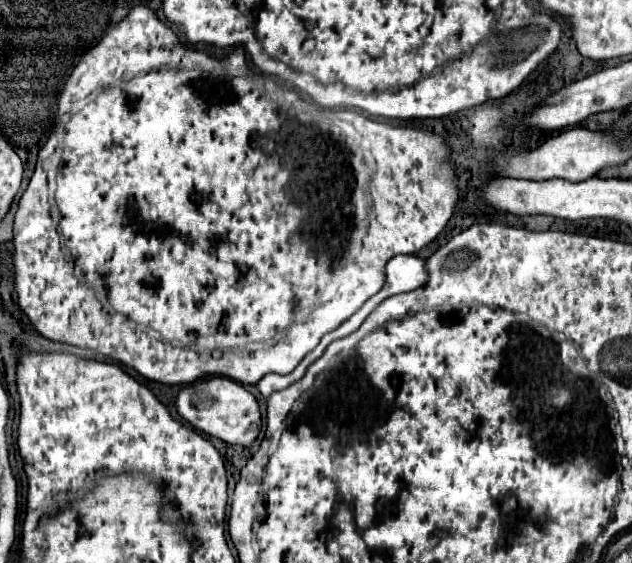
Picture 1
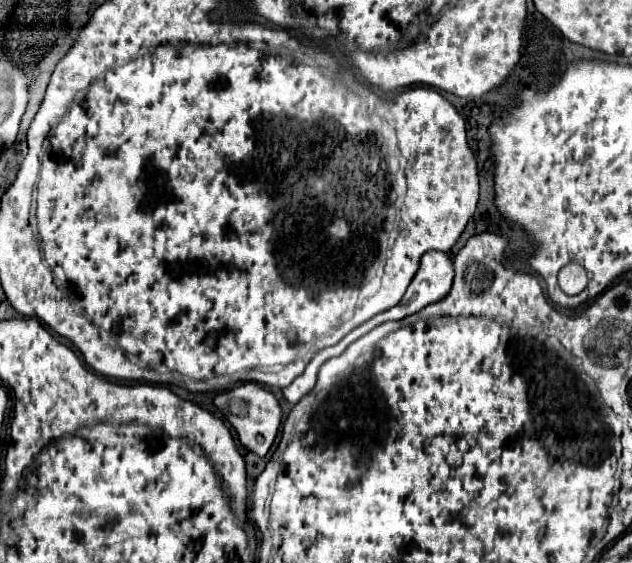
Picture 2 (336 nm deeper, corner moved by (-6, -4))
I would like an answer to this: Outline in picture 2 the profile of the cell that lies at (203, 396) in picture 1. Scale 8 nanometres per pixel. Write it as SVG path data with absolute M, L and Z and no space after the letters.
M242 383L226 393L220 393L214 397L214 407L224 415L224 419L236 429L240 443L256 453L258 457L266 457L266 453L270 451L278 429L280 429L280 419L282 419L282 409L276 401L276 397L266 391L264 387L256 385L256 383Z

